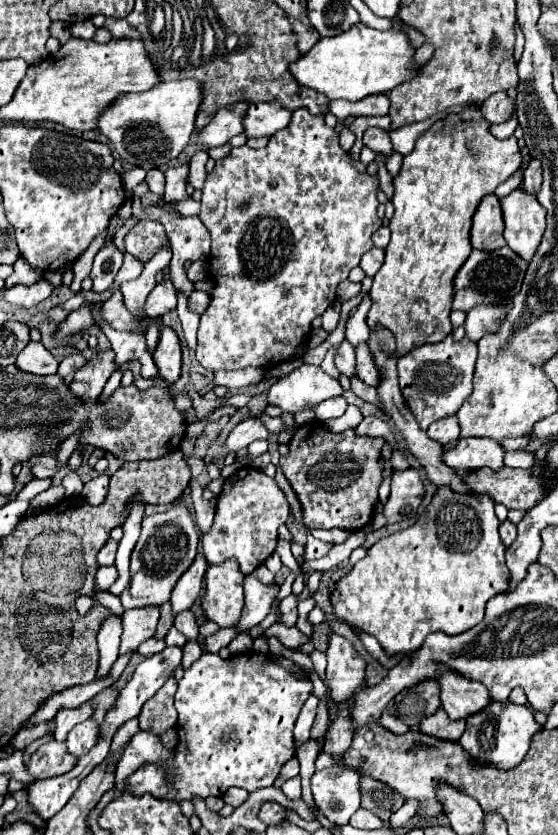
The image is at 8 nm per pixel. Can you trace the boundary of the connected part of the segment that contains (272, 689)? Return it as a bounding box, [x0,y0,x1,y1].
[128,651,312,801]

